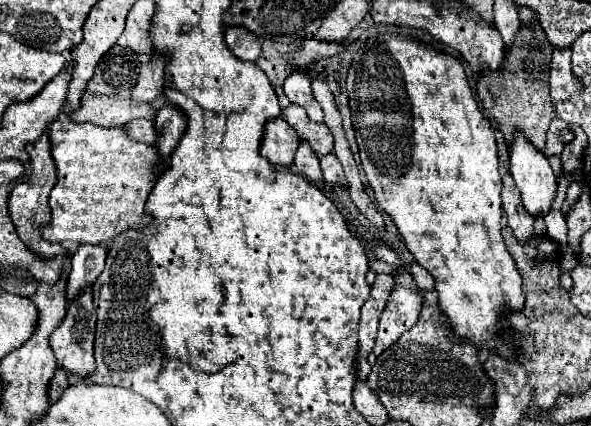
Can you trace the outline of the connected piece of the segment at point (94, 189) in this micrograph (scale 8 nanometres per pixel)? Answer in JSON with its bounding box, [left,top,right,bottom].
[44,119,164,245]

